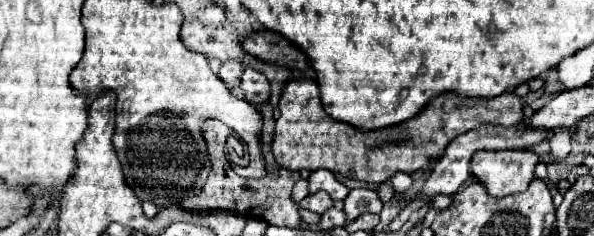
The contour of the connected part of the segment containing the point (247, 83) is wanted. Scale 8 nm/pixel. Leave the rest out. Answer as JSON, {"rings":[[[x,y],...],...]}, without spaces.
{"rings":[[[245,67],[241,85],[239,85],[239,93],[243,95],[243,101],[251,103],[251,105],[261,105],[269,101],[271,89],[269,89],[269,81],[263,77],[263,73],[257,73],[251,67]]]}

